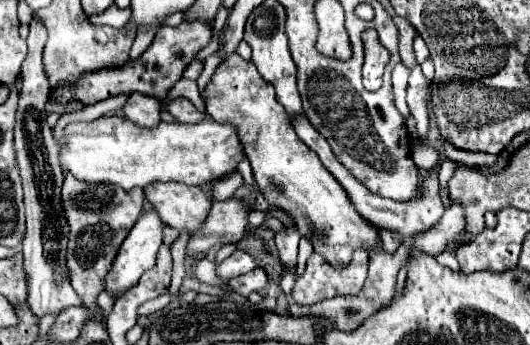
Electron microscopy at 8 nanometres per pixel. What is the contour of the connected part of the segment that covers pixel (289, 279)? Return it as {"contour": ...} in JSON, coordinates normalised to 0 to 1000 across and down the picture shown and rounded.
{"contour":[[[534,759],[532,771],[536,771],[538,791],[536,791],[536,806],[532,806],[528,817],[528,829],[532,832],[532,843],[540,855],[543,875],[547,875],[551,872],[551,858],[549,858],[551,832],[558,817],[557,806],[558,777],[551,777],[551,771],[543,771]]]}

